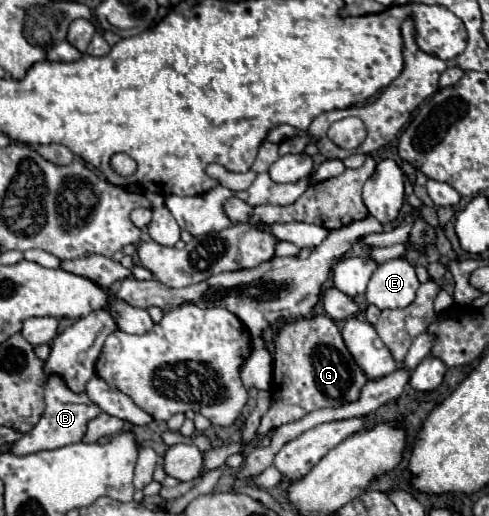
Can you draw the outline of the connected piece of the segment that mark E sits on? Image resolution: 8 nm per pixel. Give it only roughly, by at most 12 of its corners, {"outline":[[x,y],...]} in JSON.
{"outline":[[399,257],[377,267],[365,297],[379,309],[413,303],[415,267]]}

